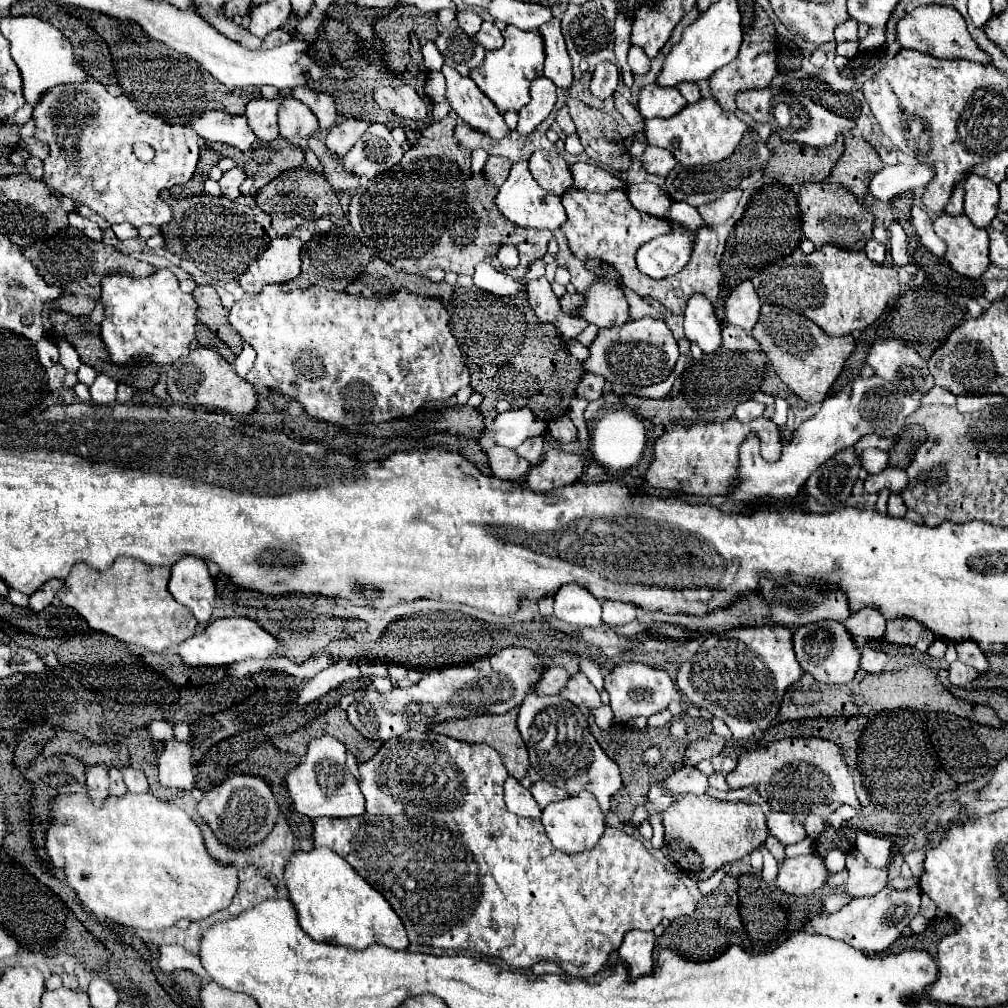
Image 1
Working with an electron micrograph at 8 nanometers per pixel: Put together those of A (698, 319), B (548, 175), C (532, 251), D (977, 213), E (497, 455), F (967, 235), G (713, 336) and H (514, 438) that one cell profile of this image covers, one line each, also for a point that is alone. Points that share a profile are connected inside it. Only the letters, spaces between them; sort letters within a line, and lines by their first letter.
A G
B
C
D
E
F
H

